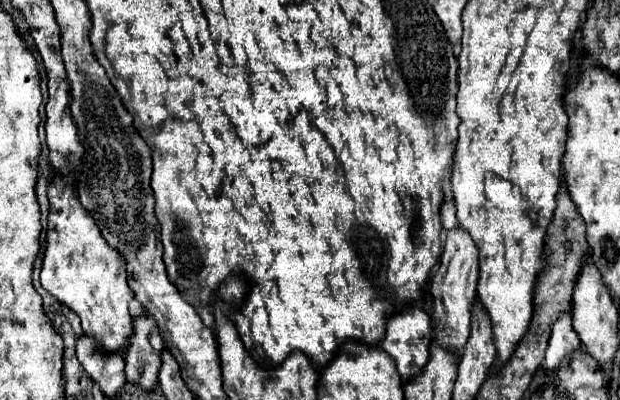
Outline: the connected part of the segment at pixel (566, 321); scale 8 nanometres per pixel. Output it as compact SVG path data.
M560 315L560 319L552 327L550 343L546 349L546 359L544 359L544 369L548 373L558 371L562 361L572 357L580 349L580 337L572 329L572 317L570 315Z

